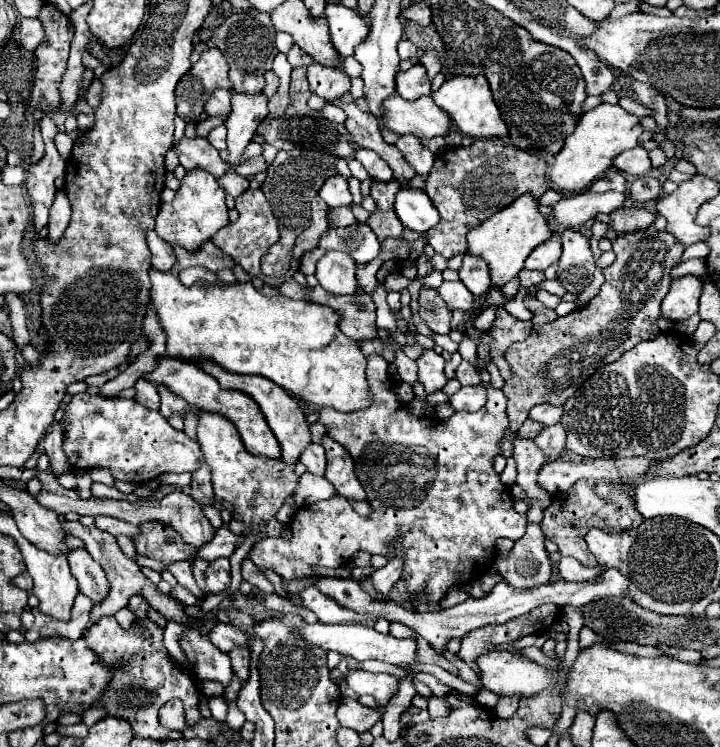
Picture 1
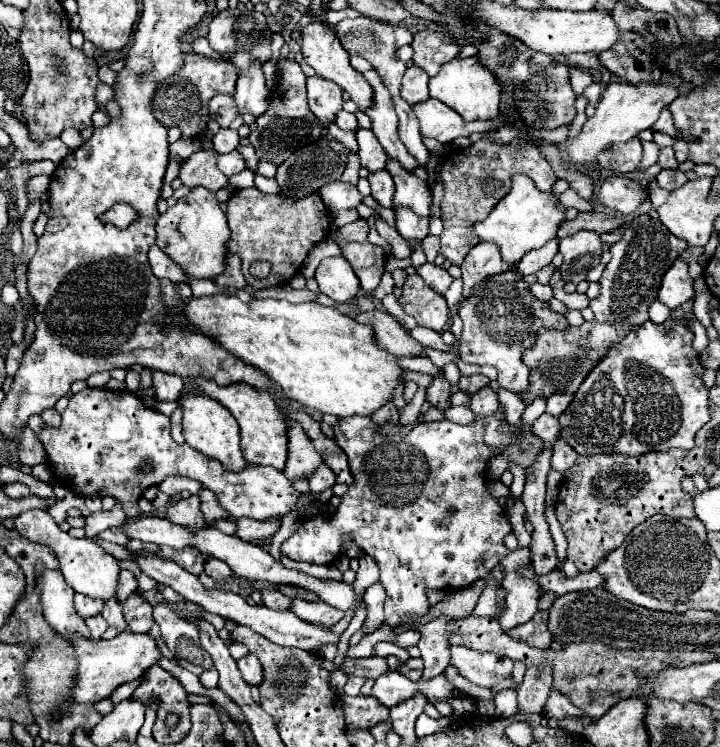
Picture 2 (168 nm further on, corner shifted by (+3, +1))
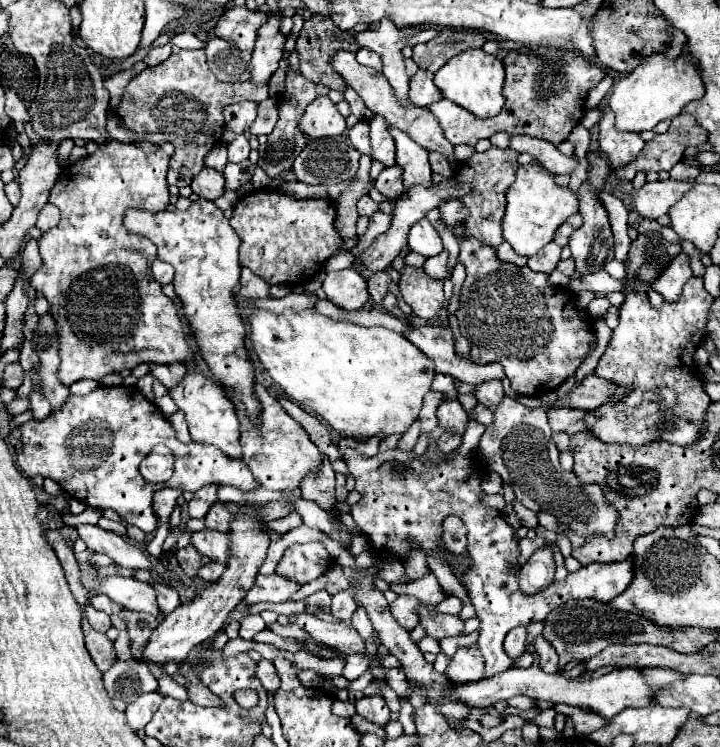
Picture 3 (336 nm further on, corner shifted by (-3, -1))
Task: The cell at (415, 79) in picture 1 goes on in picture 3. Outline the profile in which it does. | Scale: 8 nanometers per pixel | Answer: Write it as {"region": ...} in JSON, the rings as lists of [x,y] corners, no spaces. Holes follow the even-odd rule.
{"region":[[[418,70],[412,78],[410,78],[410,92],[408,92],[408,98],[412,104],[416,106],[430,106],[434,104],[436,100],[442,98],[440,90],[436,88],[434,84],[434,74],[432,72],[424,72],[424,70]]]}

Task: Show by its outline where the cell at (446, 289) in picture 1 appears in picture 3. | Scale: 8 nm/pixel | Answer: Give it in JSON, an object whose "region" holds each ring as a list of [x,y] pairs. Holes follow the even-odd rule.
{"region":[[[442,250],[440,254],[436,254],[436,256],[432,256],[432,258],[426,258],[424,270],[426,270],[428,276],[442,280],[444,274],[446,274],[446,262],[448,262],[448,252]]]}

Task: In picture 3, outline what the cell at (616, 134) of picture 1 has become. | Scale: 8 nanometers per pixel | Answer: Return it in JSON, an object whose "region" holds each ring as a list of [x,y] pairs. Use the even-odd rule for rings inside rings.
{"region":[[[654,54],[652,58],[644,58],[642,66],[638,66],[632,74],[624,76],[614,88],[608,100],[610,108],[616,112],[616,128],[628,132],[652,130],[660,120],[674,118],[682,112],[682,108],[704,96],[704,82],[700,78],[700,68],[678,56],[674,60],[664,58],[664,54]]]}

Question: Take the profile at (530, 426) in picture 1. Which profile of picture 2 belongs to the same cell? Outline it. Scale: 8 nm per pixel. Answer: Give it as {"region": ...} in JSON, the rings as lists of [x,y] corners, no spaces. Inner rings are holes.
{"region":[[[542,414],[534,424],[532,424],[532,432],[548,444],[554,444],[554,440],[558,440],[558,432],[560,432],[560,424],[558,418],[550,418],[548,414]]]}

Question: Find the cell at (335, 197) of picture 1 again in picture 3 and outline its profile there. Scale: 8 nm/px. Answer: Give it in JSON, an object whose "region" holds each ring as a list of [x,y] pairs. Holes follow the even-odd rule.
{"region":[[[362,196],[358,200],[358,212],[360,212],[360,216],[370,218],[376,210],[378,210],[378,202],[374,202],[370,196]]]}

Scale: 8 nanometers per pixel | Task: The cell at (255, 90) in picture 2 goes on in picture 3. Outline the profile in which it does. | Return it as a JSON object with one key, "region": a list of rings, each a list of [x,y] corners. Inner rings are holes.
{"region":[[[266,4],[262,6],[262,12],[268,14],[268,20],[258,30],[256,46],[252,52],[252,82],[268,82],[274,70],[278,68],[278,62],[282,60],[282,50],[286,42],[286,34],[280,32],[282,18],[274,14]]]}

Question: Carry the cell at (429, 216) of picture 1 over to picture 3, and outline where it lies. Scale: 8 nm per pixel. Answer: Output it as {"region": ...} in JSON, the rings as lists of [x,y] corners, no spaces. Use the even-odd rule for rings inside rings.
{"region":[[[422,218],[420,222],[416,222],[410,228],[408,246],[410,246],[412,252],[418,252],[418,254],[430,258],[430,256],[440,254],[442,240],[440,240],[440,234],[436,232],[436,228],[426,218]]]}

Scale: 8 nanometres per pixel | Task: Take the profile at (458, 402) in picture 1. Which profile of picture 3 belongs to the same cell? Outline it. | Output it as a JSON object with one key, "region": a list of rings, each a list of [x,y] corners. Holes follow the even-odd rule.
{"region":[[[504,398],[494,418],[494,424],[486,428],[480,440],[480,458],[490,470],[502,476],[504,484],[512,486],[516,500],[534,512],[550,512],[578,536],[588,538],[592,534],[602,534],[612,538],[618,522],[618,510],[604,498],[600,486],[584,486],[574,472],[562,470],[556,444],[552,442],[546,408],[528,408],[518,400]]]}

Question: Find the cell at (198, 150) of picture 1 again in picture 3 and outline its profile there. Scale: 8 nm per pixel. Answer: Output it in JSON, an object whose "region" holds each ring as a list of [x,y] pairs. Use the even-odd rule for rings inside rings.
{"region":[[[204,168],[190,184],[192,192],[204,200],[216,200],[224,194],[224,176],[212,168]]]}

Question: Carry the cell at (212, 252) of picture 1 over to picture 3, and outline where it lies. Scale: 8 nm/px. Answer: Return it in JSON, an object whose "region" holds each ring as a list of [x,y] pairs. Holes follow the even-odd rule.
{"region":[[[242,268],[242,278],[240,278],[240,296],[238,304],[244,304],[248,300],[262,300],[262,298],[270,298],[270,286],[262,280],[256,278],[256,274],[252,274],[248,268]]]}

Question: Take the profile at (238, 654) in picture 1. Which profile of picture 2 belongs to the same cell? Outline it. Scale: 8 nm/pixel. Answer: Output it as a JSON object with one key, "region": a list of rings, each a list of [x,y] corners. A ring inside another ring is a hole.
{"region":[[[248,654],[242,660],[238,660],[238,668],[250,686],[258,686],[262,682],[262,666],[254,654]]]}

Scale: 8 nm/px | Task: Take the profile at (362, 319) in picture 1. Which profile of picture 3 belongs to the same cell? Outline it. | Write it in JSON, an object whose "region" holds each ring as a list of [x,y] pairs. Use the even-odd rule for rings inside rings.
{"region":[[[420,326],[420,328],[412,328],[406,334],[406,338],[436,364],[436,372],[450,374],[460,382],[480,386],[480,382],[488,382],[492,378],[496,380],[504,378],[504,370],[500,364],[482,366],[466,356],[460,356],[456,352],[456,338],[452,328]]]}

